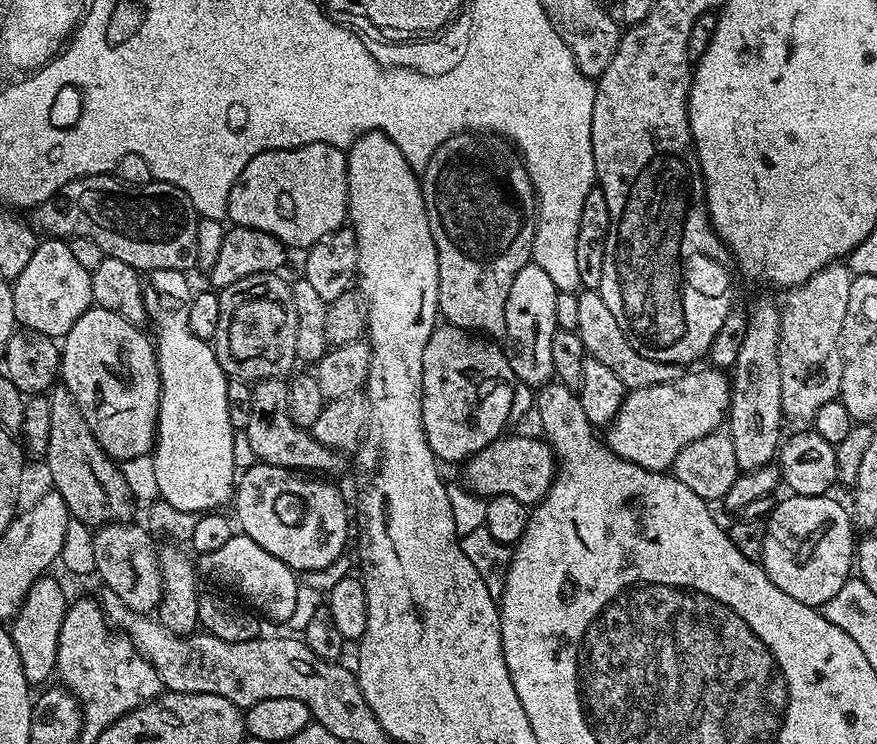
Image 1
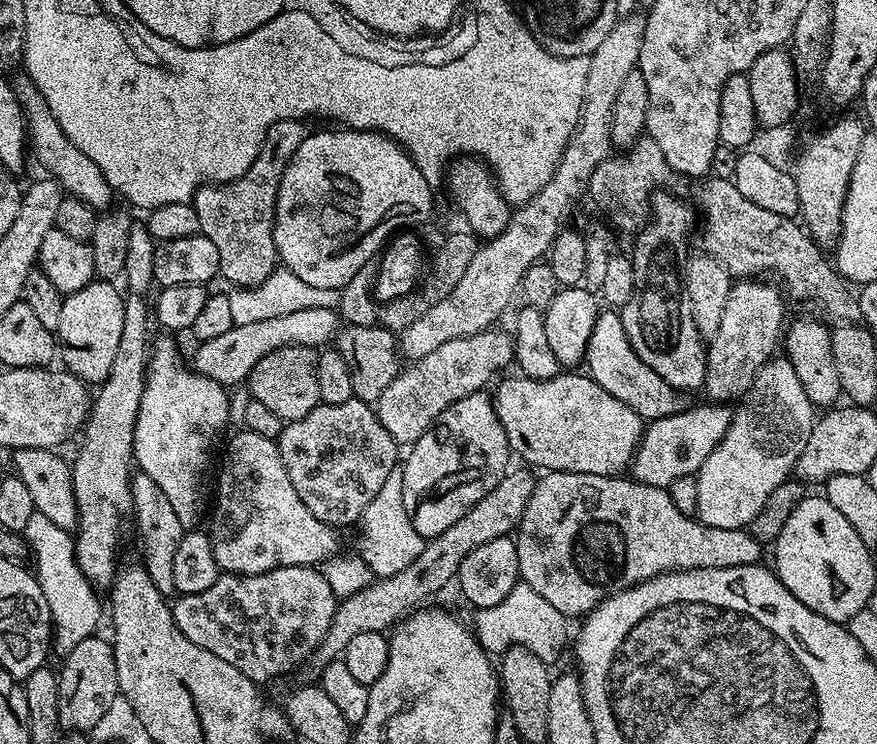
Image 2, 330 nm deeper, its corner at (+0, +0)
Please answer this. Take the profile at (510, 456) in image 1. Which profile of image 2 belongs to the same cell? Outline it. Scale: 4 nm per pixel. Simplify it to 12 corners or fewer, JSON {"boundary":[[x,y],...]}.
{"boundary":[[545,471],[519,579],[567,618],[662,572],[761,563],[667,488]]}

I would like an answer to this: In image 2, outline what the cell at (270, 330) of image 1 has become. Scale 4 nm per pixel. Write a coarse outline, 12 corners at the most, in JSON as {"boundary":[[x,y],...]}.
{"boundary":[[290,344],[247,378],[251,399],[286,422],[321,403],[317,349]]}

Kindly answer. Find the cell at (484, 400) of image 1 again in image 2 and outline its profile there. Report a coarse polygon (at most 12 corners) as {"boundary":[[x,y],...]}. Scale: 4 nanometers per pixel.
{"boundary":[[484,390],[449,406],[402,464],[423,538],[450,530],[510,468]]}

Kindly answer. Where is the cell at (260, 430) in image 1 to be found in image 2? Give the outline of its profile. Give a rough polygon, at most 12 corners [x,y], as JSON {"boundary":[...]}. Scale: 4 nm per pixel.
{"boundary":[[373,405],[287,421],[282,466],[314,518],[355,525],[398,467]]}

